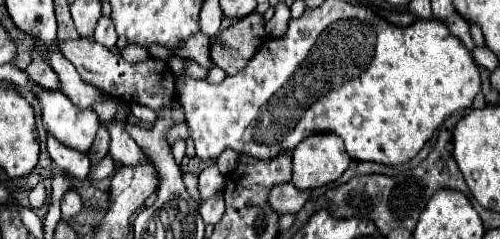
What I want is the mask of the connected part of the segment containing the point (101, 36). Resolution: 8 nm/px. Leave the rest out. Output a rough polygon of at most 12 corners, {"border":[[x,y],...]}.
{"border":[[101,17],[93,35],[105,47],[117,43],[117,31],[109,17]]}

